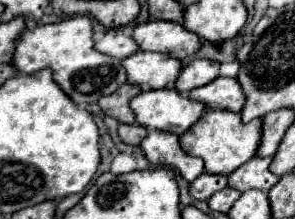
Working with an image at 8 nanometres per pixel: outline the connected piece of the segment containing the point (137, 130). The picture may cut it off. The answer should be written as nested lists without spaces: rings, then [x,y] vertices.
[[[119,124],[119,136],[127,144],[141,144],[141,140],[147,136],[147,128],[139,124]]]

